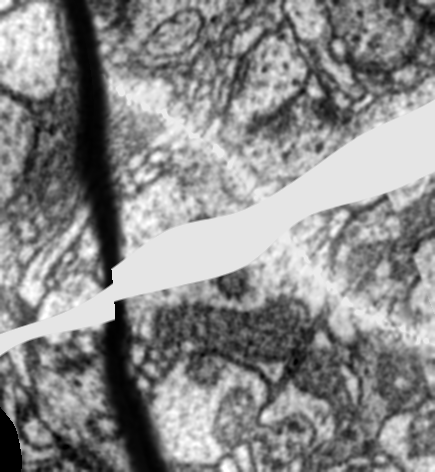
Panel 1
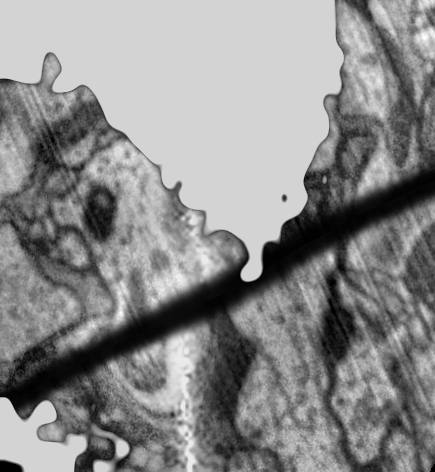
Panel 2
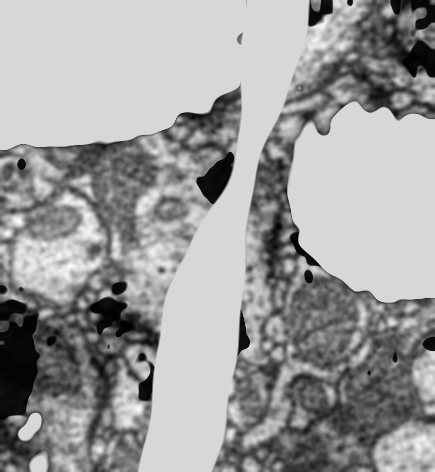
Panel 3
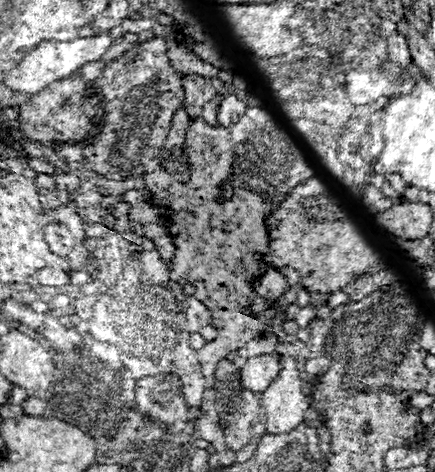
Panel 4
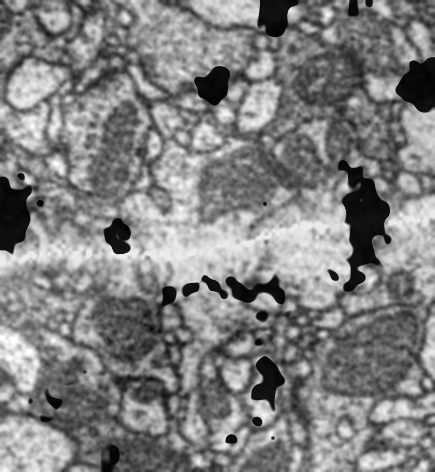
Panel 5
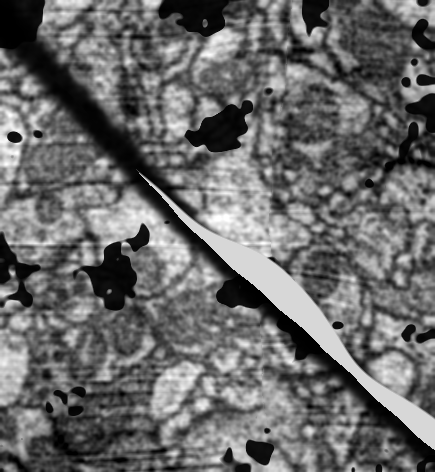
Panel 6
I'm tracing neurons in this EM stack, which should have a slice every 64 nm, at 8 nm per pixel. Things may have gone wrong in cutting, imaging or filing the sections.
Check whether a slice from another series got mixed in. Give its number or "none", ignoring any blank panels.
2

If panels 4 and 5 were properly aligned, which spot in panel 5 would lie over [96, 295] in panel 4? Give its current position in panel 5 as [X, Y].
[77, 296]

